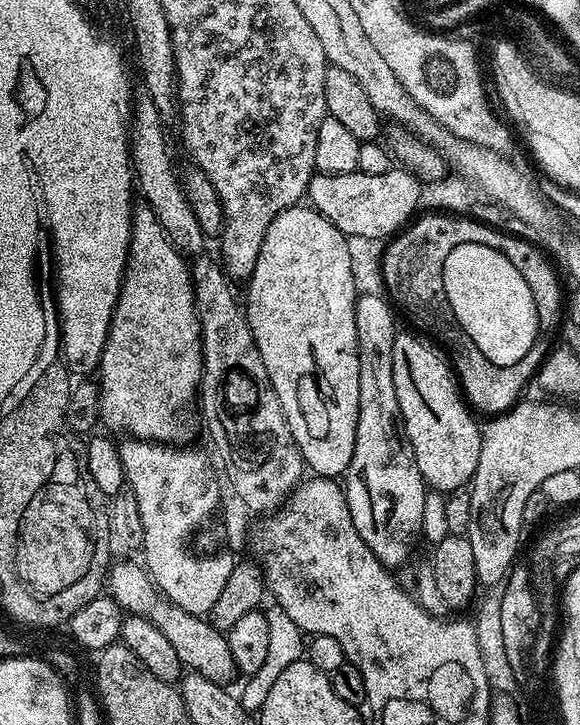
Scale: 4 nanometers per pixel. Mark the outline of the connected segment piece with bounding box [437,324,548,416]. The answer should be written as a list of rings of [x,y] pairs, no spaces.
[[[452,324],[452,340],[442,336],[437,341],[446,349],[446,356],[463,392],[465,401],[477,412],[484,412],[486,416],[503,415],[519,401],[524,386],[535,377],[536,372],[547,355],[542,348],[532,346],[526,352],[526,357],[519,359],[511,366],[495,366],[478,346],[471,341],[470,336],[461,330],[459,324]]]

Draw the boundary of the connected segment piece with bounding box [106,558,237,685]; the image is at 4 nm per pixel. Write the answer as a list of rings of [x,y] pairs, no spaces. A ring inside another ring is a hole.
[[[124,558],[119,561],[121,564],[113,563],[109,567],[106,588],[114,598],[114,602],[118,602],[118,606],[123,608],[127,615],[141,616],[154,622],[154,626],[158,626],[158,630],[166,634],[170,646],[174,646],[185,669],[202,674],[202,678],[210,678],[210,682],[215,684],[227,685],[228,679],[237,675],[234,658],[228,649],[227,635],[219,632],[213,624],[208,623],[207,619],[190,614],[177,604],[172,604],[156,587],[153,577],[149,573],[147,576],[132,560],[134,559]]]

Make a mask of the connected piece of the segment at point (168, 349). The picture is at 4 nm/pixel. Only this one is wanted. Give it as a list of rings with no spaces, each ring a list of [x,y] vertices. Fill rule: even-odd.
[[[147,206],[137,207],[132,213],[132,237],[128,247],[128,269],[124,271],[124,285],[120,291],[120,297],[116,303],[116,309],[112,315],[112,321],[108,327],[106,346],[100,355],[100,367],[98,369],[98,391],[100,394],[100,420],[113,433],[124,432],[129,437],[138,440],[154,440],[161,444],[179,445],[192,432],[191,408],[198,400],[200,379],[204,373],[204,352],[200,349],[200,319],[196,313],[196,299],[192,289],[192,270],[189,261],[179,248],[173,246],[166,230],[161,226],[160,219],[156,217],[152,209]]]

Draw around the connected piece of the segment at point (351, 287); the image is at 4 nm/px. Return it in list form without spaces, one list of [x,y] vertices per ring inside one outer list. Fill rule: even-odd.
[[[297,206],[282,210],[282,214],[278,214],[278,218],[274,218],[274,222],[270,222],[270,230],[266,230],[266,234],[262,238],[262,250],[258,254],[258,262],[254,266],[252,276],[246,282],[246,288],[248,288],[248,304],[246,300],[248,325],[254,334],[258,354],[262,354],[262,366],[266,366],[266,374],[270,374],[274,394],[278,394],[278,402],[286,414],[290,434],[302,454],[305,465],[315,475],[329,478],[340,478],[347,473],[350,458],[354,454],[354,438],[358,430],[358,330],[354,326],[354,310],[358,293],[354,271],[351,270],[347,240],[348,237],[341,234],[338,226],[334,226],[334,222],[330,222],[321,212],[316,211],[311,206]]]

